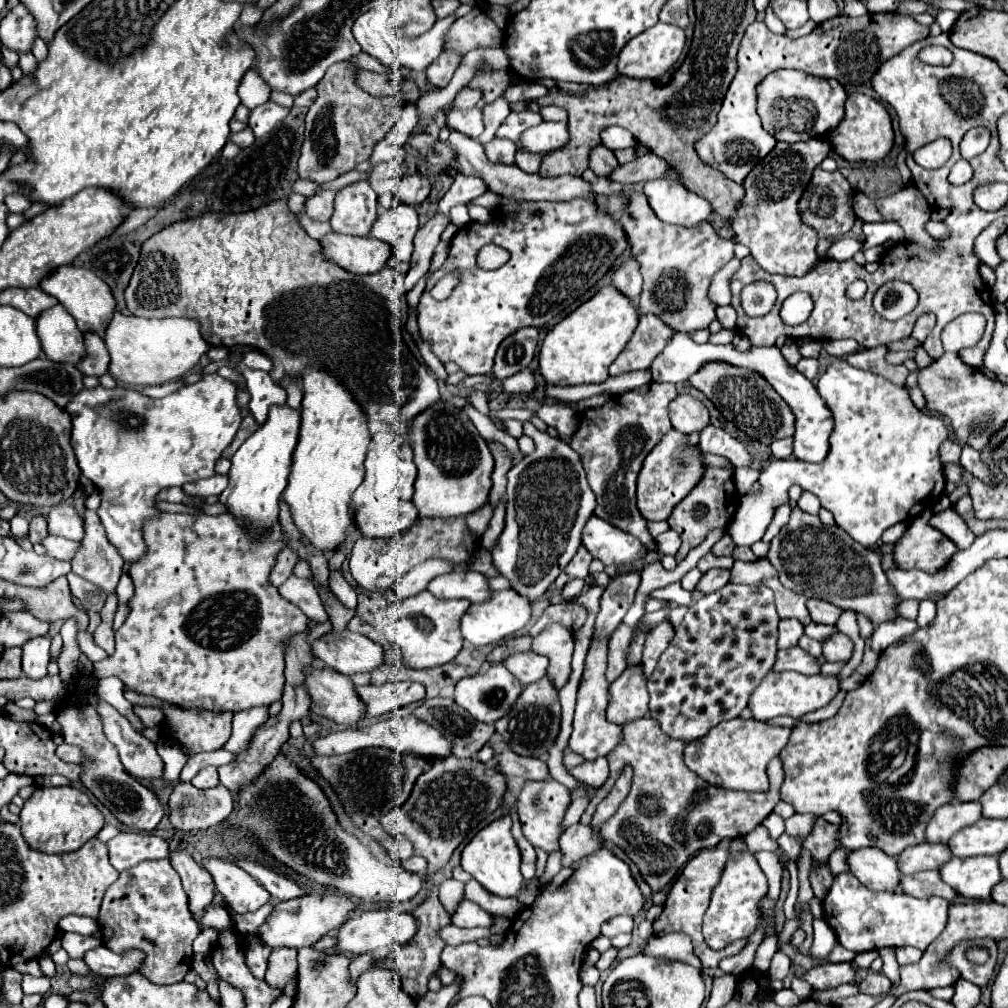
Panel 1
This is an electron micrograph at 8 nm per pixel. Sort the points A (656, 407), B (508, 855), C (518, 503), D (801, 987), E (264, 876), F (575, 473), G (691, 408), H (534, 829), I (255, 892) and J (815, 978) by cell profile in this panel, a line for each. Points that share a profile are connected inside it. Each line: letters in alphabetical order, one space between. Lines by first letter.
A
B
C F
D
E
G
H
I
J

